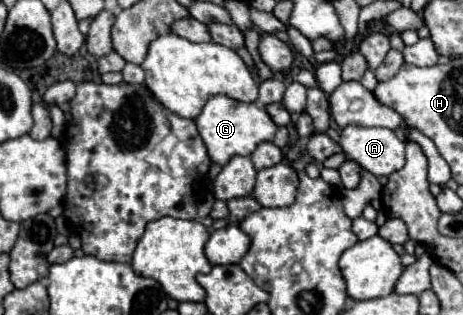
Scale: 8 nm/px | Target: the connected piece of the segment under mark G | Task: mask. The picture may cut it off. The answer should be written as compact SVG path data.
M215 95L207 101L201 115L197 117L197 127L207 145L211 161L219 165L225 165L233 155L251 155L251 151L255 151L259 143L273 141L277 131L277 125L273 123L265 107L259 107L257 103L235 101L225 95Z

